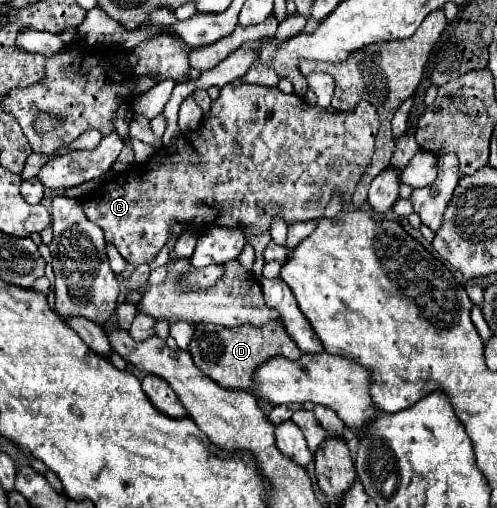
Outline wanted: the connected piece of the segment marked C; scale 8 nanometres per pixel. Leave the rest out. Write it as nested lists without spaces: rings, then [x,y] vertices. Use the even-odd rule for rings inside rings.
[[[233,80],[221,88],[219,98],[211,106],[209,120],[205,120],[197,132],[181,134],[177,142],[163,148],[159,156],[155,152],[145,164],[133,164],[99,190],[85,194],[81,204],[85,216],[103,228],[105,240],[113,242],[129,264],[139,266],[151,262],[169,236],[179,236],[205,222],[265,232],[269,230],[271,218],[279,212],[287,224],[323,216],[333,190],[341,190],[345,202],[351,200],[357,182],[371,162],[377,128],[379,116],[371,104],[357,104],[353,112],[329,112],[321,106],[307,104],[297,94]]]

